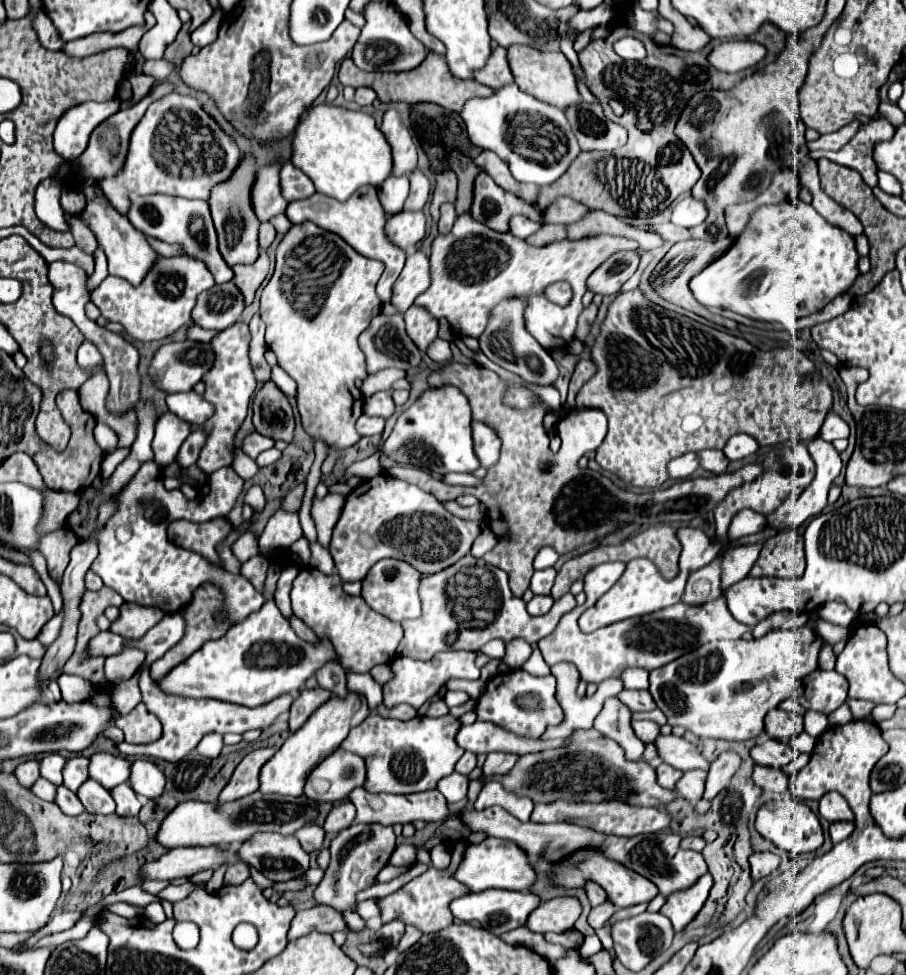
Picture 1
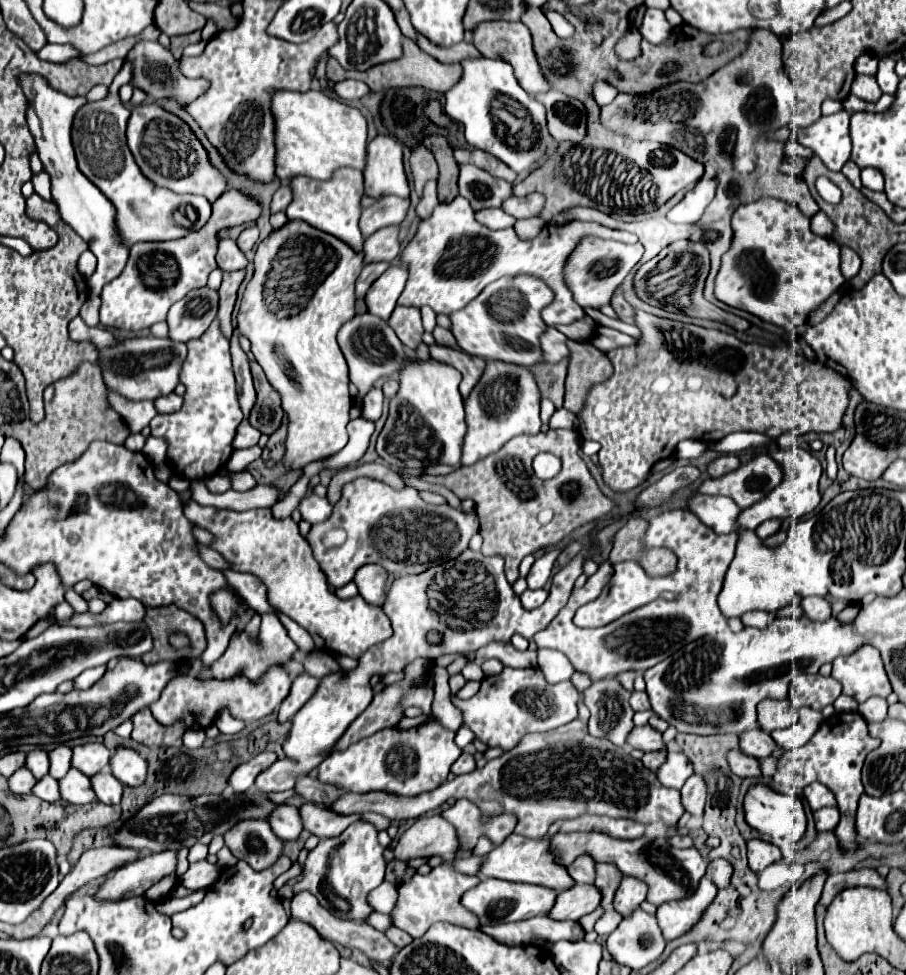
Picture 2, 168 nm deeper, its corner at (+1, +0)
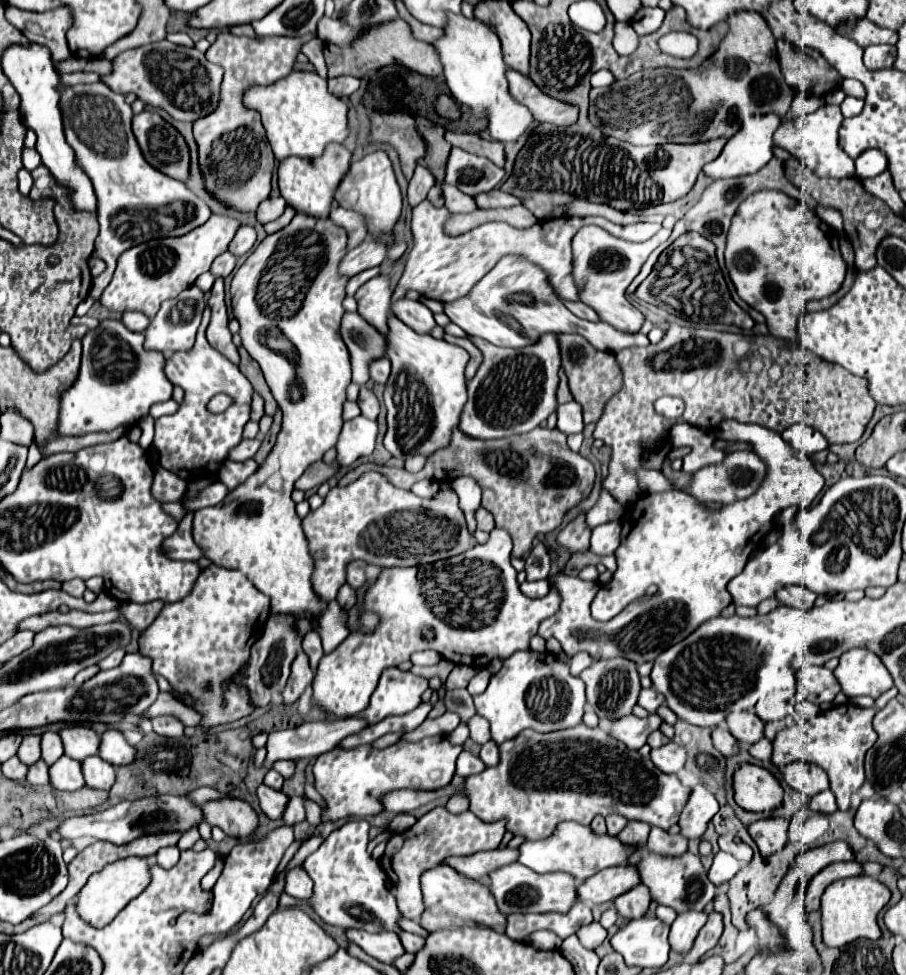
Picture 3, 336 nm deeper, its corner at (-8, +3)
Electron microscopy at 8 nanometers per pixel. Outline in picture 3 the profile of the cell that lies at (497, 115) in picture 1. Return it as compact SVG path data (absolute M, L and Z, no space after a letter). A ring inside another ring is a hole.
M448 15L446 35L434 43L440 61L444 65L444 77L452 91L456 103L470 107L478 119L488 121L488 131L494 141L518 141L534 131L534 119L528 107L512 99L508 91L508 65L504 63L504 53L496 33L488 31L478 19L466 19L464 15Z

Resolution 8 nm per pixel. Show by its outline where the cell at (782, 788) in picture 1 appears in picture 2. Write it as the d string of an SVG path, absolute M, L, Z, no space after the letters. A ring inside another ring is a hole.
M729 750L727 752L727 762L731 766L731 770L741 776L741 778L749 778L749 776L759 776L761 770L759 770L759 762L757 758L751 758L739 750Z

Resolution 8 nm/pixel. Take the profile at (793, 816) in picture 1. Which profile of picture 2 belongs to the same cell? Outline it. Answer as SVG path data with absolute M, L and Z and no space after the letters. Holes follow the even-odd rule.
M753 784L749 788L749 792L745 794L743 800L743 810L745 810L745 820L751 828L759 830L761 834L769 834L769 836L779 836L779 838L787 838L789 842L797 844L803 834L805 834L805 810L803 804L797 796L789 796L789 794L781 794L775 792L773 788L765 786L765 784Z

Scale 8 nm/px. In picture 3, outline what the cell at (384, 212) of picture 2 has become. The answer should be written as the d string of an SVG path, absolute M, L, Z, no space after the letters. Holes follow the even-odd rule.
M334 207L332 221L348 231L348 247L350 249L360 245L368 237L368 221L358 211L344 209L344 207Z

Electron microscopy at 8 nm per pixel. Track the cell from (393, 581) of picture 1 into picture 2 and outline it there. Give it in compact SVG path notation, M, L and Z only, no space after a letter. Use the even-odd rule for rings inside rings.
M361 566L353 578L353 582L359 588L359 594L369 602L383 606L383 598L387 592L387 570L381 566Z

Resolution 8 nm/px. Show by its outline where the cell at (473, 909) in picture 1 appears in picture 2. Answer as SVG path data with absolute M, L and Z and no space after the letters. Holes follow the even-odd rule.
M485 878L475 888L467 890L463 894L463 906L471 912L475 912L481 918L481 924L499 924L499 922L515 922L533 918L537 914L547 914L547 910L553 908L557 898L557 892L545 886L535 884L523 884L523 882L509 882L499 878Z

